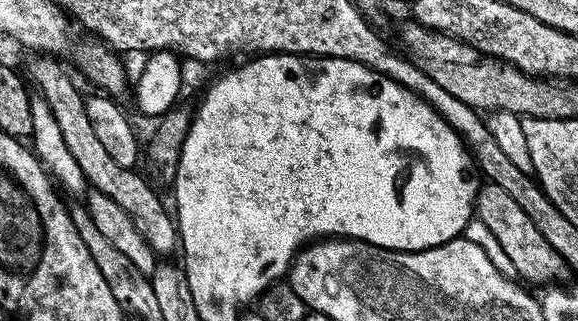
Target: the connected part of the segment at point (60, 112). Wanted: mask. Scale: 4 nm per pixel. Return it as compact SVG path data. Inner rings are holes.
M32 56L28 62L28 74L26 70L26 78L29 83L38 91L38 94L46 100L46 104L50 106L50 111L58 120L59 129L62 132L66 145L70 148L70 153L78 162L78 165L84 173L87 185L91 189L96 190L100 194L110 196L110 200L114 200L114 204L118 204L130 216L130 220L134 220L134 224L138 228L138 232L142 232L142 240L146 240L146 244L150 244L150 248L158 256L172 256L178 250L178 231L176 228L176 219L164 207L164 202L159 198L157 187L153 186L147 177L144 178L139 174L139 169L122 168L122 164L117 164L110 152L106 152L106 148L98 140L98 135L94 132L94 124L90 124L90 116L86 116L86 104L84 103L85 95L80 94L78 87L72 83L72 78L59 66L57 59L52 56Z

